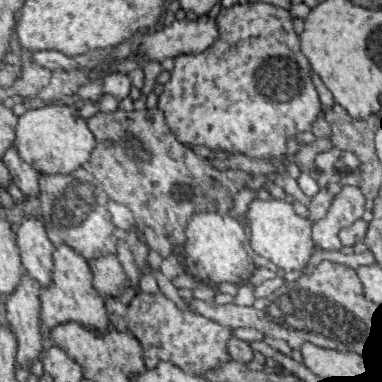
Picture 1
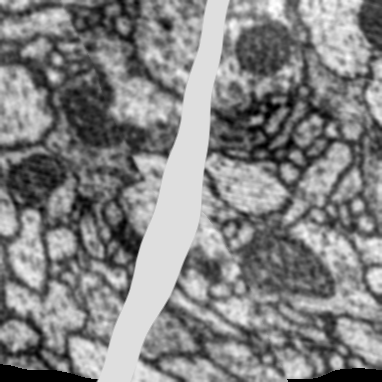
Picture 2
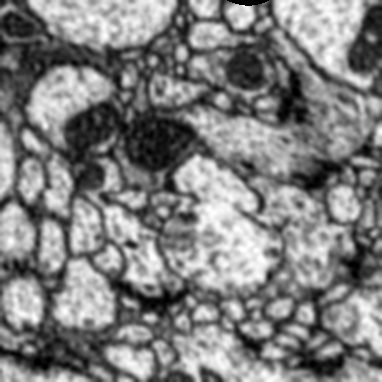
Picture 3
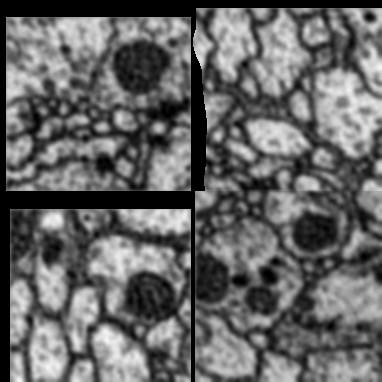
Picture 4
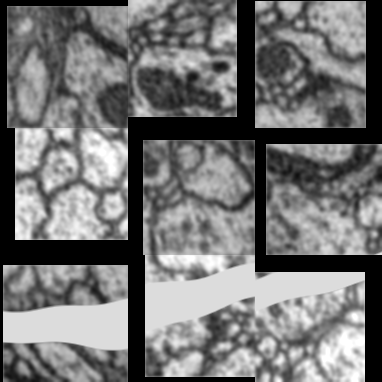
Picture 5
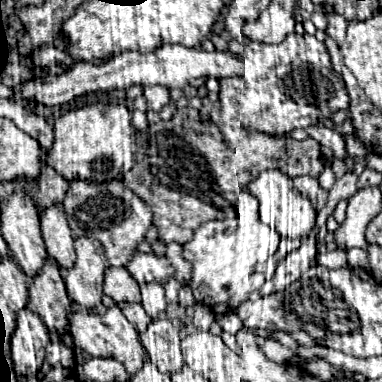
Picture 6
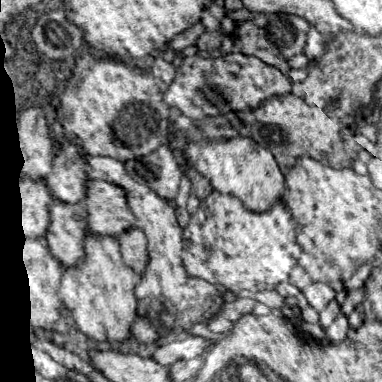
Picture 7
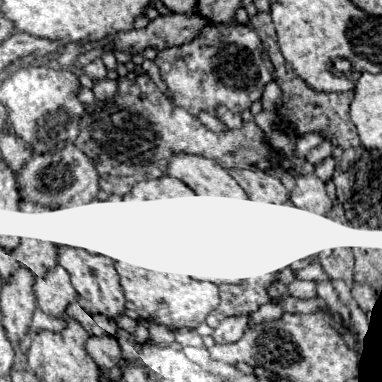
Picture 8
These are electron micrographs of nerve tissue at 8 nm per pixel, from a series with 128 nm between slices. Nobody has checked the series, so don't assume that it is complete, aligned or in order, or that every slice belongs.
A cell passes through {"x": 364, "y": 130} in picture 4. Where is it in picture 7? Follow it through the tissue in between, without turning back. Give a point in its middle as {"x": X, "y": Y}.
{"x": 182, "y": 303}

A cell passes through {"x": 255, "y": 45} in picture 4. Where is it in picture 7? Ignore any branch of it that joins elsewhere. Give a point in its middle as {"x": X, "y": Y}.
{"x": 33, "y": 275}

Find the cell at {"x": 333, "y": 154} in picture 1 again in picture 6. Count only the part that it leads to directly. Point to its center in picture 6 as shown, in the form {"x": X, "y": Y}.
{"x": 325, "y": 136}

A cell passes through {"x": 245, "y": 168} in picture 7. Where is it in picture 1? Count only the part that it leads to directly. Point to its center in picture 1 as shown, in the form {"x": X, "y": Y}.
{"x": 276, "y": 234}

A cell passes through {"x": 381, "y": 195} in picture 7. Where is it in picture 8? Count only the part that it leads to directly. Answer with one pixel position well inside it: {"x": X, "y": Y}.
{"x": 241, "y": 300}

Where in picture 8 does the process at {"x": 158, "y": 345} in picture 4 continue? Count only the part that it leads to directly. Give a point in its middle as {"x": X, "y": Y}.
{"x": 67, "y": 180}

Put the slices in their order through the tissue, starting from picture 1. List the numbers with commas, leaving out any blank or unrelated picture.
1, 2, 6, 8, 3, 7, 5, 4

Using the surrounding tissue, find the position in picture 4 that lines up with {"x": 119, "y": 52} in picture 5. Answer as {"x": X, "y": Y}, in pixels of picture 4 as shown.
{"x": 152, "y": 246}

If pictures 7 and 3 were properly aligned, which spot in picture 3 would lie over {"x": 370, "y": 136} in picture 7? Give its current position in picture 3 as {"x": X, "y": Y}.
{"x": 360, "y": 185}

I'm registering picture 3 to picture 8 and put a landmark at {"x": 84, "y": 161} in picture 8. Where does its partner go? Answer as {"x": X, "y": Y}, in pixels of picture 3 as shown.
{"x": 109, "y": 176}

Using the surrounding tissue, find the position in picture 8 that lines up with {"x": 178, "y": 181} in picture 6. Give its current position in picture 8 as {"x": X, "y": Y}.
{"x": 114, "y": 149}

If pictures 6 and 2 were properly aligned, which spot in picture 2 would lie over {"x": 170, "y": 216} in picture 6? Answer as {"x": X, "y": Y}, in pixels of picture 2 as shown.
{"x": 101, "y": 173}

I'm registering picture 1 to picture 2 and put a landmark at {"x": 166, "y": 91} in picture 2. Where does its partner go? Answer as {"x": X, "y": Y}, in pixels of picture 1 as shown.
{"x": 205, "y": 142}

